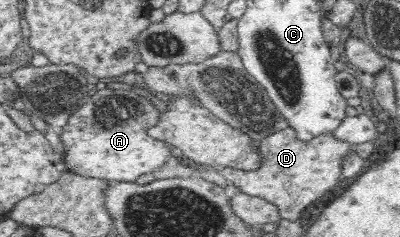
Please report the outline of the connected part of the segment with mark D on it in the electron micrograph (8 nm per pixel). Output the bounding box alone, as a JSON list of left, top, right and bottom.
[215,127,355,221]

